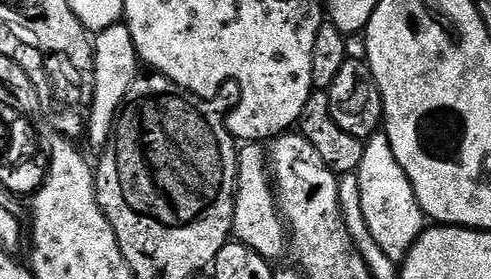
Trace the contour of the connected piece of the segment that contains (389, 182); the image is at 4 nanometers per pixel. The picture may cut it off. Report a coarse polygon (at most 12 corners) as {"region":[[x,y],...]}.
{"region":[[386,132],[366,138],[361,211],[389,259],[425,228]]}

